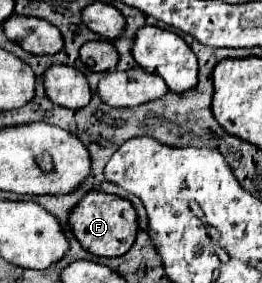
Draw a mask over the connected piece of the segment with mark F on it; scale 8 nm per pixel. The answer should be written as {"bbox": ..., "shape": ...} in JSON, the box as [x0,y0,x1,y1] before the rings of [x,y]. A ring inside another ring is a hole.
{"bbox":[69,192,137,256],"shape":[[[103,192],[85,194],[83,200],[79,202],[79,208],[71,212],[69,224],[81,246],[95,256],[123,256],[133,246],[137,236],[137,212],[133,204],[115,194]]]}

